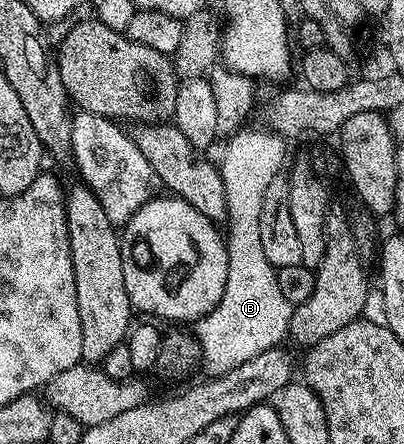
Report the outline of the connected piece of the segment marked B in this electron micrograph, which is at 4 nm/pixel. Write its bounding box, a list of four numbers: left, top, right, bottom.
[193,128,293,376]

